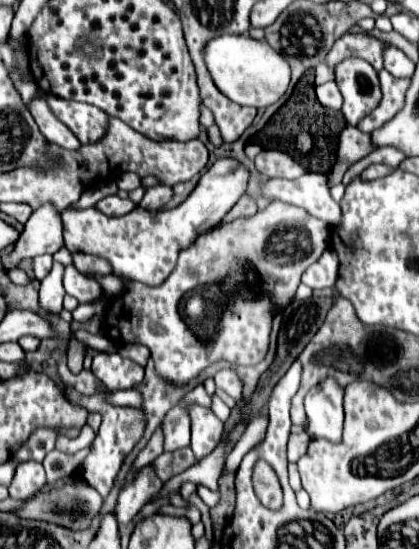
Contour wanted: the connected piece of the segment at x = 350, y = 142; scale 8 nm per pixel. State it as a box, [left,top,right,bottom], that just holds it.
[329,127,375,187]

